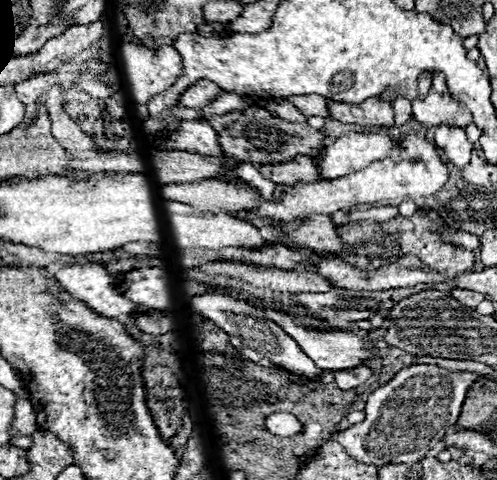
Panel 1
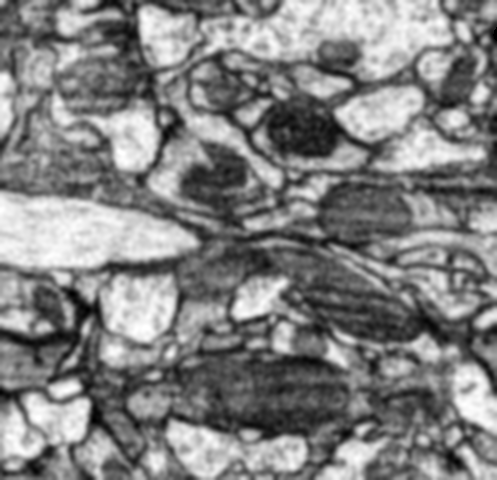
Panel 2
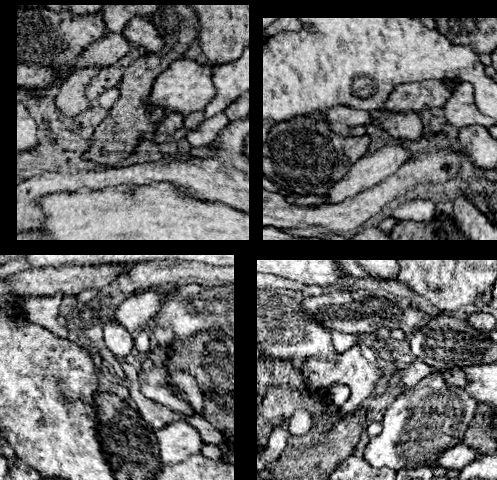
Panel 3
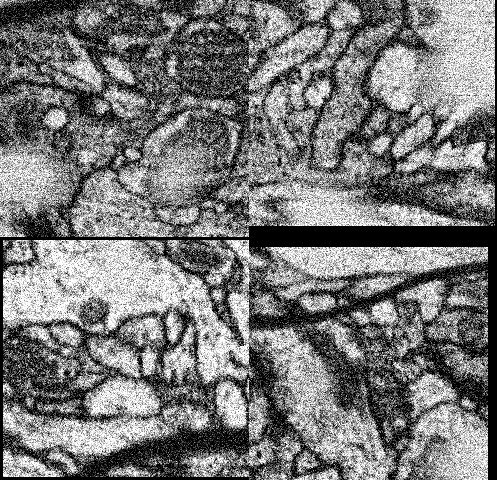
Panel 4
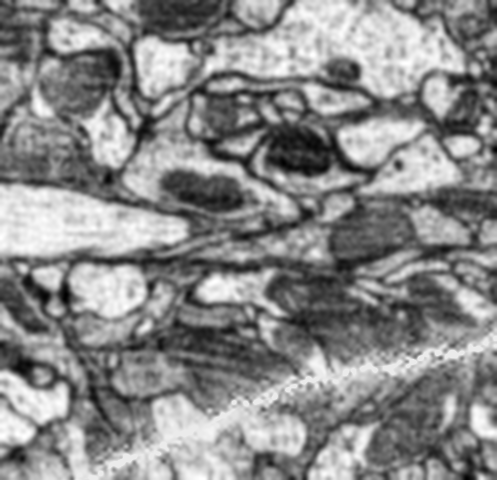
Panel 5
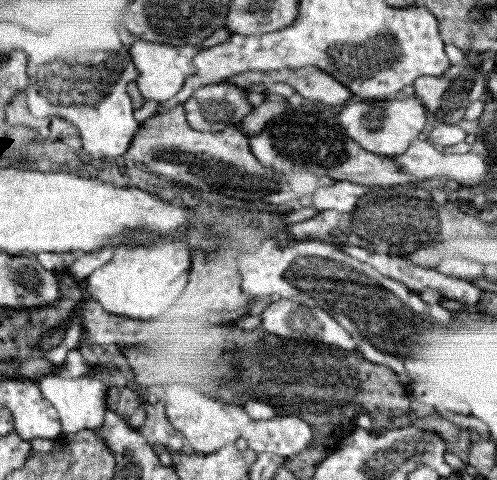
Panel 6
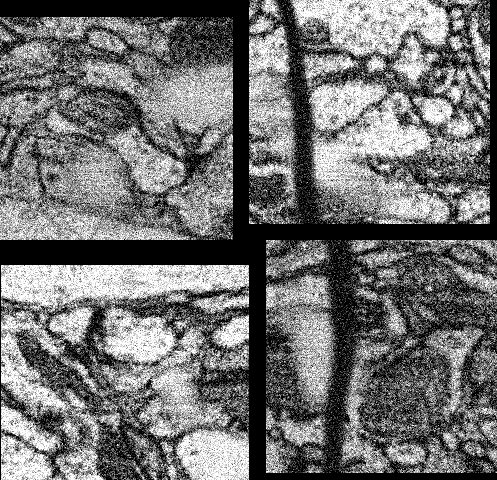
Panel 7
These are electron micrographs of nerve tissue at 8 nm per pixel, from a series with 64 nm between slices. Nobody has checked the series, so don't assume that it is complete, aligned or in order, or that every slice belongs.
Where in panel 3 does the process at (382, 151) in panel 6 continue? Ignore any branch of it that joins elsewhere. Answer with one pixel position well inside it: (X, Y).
(375, 167)

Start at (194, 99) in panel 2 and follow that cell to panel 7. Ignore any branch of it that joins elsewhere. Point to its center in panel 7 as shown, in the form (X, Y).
(258, 120)

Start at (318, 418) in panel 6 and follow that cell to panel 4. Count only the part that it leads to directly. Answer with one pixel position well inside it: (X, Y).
(19, 109)

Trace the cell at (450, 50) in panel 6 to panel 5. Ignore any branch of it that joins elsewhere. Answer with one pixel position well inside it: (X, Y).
(476, 71)

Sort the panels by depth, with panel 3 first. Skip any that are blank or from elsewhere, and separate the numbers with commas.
3, 4, 1, 7, 5, 2, 6

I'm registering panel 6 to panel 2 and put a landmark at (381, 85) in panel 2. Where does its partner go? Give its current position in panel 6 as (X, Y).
(381, 99)

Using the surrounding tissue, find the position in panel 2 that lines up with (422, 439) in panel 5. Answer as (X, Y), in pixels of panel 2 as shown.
(410, 424)

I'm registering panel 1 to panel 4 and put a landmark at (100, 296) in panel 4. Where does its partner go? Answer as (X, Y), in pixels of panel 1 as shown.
(349, 67)

